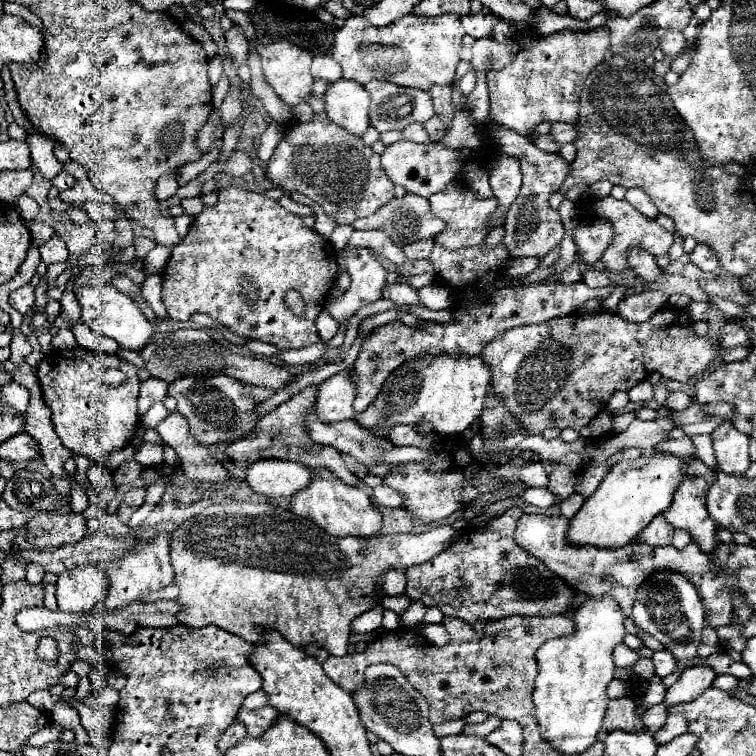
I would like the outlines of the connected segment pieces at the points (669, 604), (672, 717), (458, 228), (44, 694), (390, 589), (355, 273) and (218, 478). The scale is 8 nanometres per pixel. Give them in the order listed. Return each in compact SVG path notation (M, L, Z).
M664 569L654 571L638 587L630 619L638 629L656 637L662 645L672 649L672 653L676 655L678 659L676 673L662 679L662 685L670 687L680 677L680 673L686 669L686 663L696 657L696 649L700 643L702 625L704 625L704 607L700 603L700 595L696 587L692 587L692 583L678 571L664 571Z
M670 713L666 725L654 735L654 739L656 739L658 745L662 745L662 743L672 741L676 735L686 733L686 731L688 731L688 721L686 721L686 717L680 715L680 713Z
M454 179L440 193L430 195L428 201L430 201L432 213L446 223L446 229L434 237L434 241L446 249L456 251L462 247L474 247L486 239L490 229L494 229L494 225L490 221L498 209L496 197L490 197L490 199L476 197L464 179Z
M36 691L26 699L32 707L40 709L40 711L50 711L56 703L64 703L64 697L52 697L48 691Z
M392 569L384 575L384 591L386 595L400 595L404 593L406 587L406 577L404 577L404 569Z
M354 247L354 249L348 253L348 257L346 257L346 271L348 271L348 275L350 275L350 279L352 279L350 289L348 289L342 297L328 295L326 305L324 305L326 311L328 311L340 325L342 325L342 323L348 323L348 319L350 319L360 307L378 301L382 287L386 285L386 269L382 267L382 263L374 257L372 249L368 249L368 247Z
M178 411L168 413L168 417L158 423L156 431L162 443L174 449L180 459L180 469L190 481L202 485L216 485L226 479L226 469L206 445L194 439L184 415L180 415Z

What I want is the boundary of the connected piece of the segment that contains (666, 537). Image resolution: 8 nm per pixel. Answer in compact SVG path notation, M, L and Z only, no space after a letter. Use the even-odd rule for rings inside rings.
M656 515L656 519L652 519L652 523L644 531L640 531L636 543L660 547L660 545L672 545L672 537L674 527L664 519L664 515Z

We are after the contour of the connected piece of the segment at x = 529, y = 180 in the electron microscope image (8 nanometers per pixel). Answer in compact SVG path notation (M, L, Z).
M492 131L492 139L496 139L494 145L500 153L518 157L522 167L522 189L518 193L518 201L514 201L506 213L506 233L502 243L512 257L544 257L562 241L564 235L560 215L548 205L548 199L562 187L570 165L558 153L542 153L530 137L516 135L514 131Z

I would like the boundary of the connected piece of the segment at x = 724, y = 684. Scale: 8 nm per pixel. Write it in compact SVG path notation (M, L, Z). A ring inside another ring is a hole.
M718 675L714 679L712 687L718 687L722 691L732 691L732 689L736 689L736 677L734 675Z

